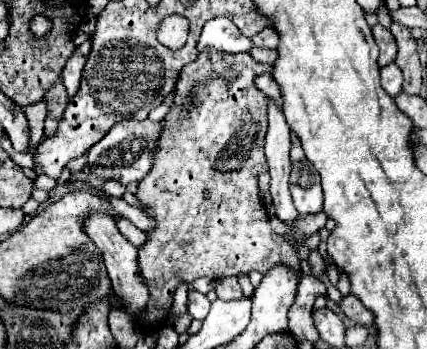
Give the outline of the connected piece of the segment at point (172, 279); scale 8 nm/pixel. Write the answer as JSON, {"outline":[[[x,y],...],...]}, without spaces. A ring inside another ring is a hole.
{"outline":[[[203,50],[197,60],[187,64],[179,74],[175,104],[163,120],[155,162],[147,176],[139,182],[137,192],[137,198],[149,206],[147,214],[157,220],[157,226],[147,232],[145,246],[139,248],[141,274],[151,292],[147,312],[137,316],[145,332],[159,330],[165,324],[173,302],[173,292],[181,280],[190,285],[201,277],[221,280],[225,276],[251,274],[255,270],[265,276],[265,272],[277,264],[293,268],[297,276],[301,274],[297,248],[271,230],[267,212],[259,198],[255,174],[269,170],[263,152],[265,132],[269,128],[267,94],[263,94],[253,82],[261,72],[273,72],[273,64],[261,64],[247,52],[229,54],[219,50]],[[205,190],[209,192],[207,200],[203,196]]]}

